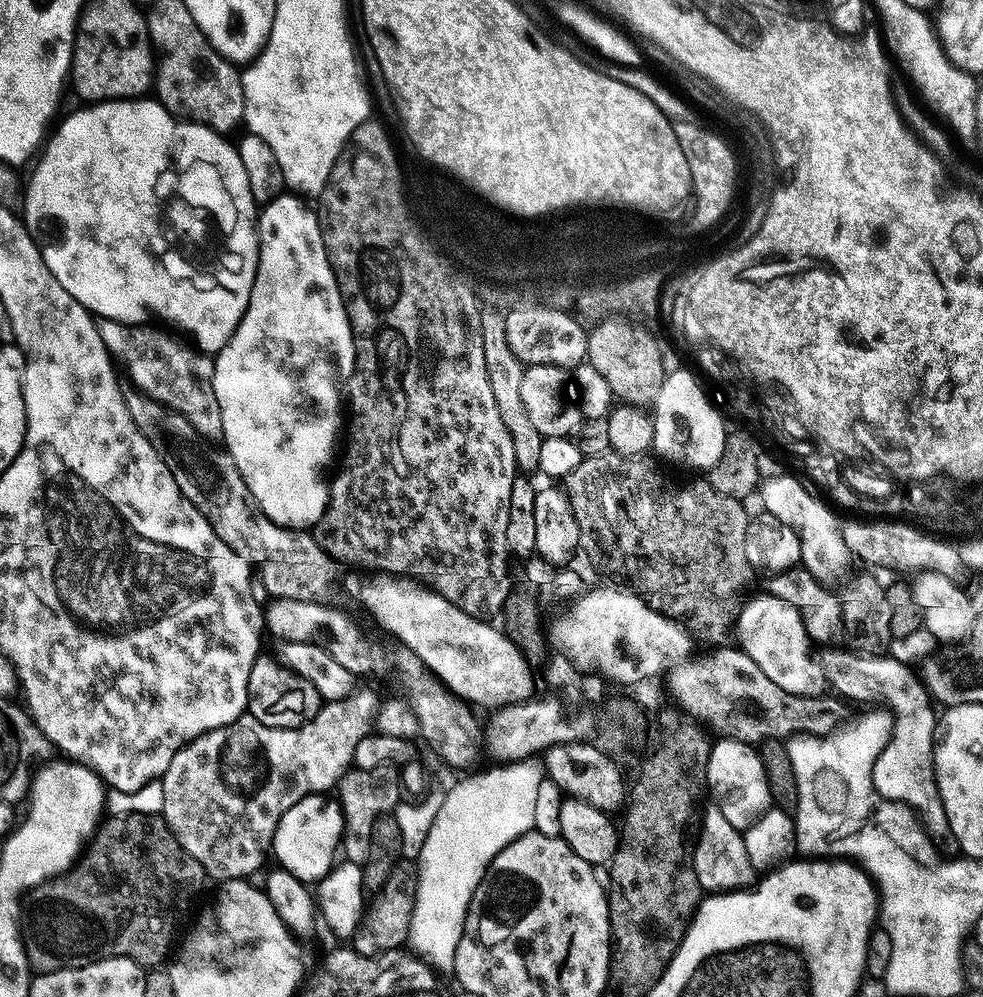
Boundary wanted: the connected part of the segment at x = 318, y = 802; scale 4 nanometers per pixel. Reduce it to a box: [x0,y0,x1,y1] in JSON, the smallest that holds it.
[271,794,344,882]

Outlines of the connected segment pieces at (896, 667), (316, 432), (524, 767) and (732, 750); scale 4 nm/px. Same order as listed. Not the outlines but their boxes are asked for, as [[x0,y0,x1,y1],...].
[[818,646,948,837],[214,194,344,530],[407,758,542,970],[702,737,771,832]]

